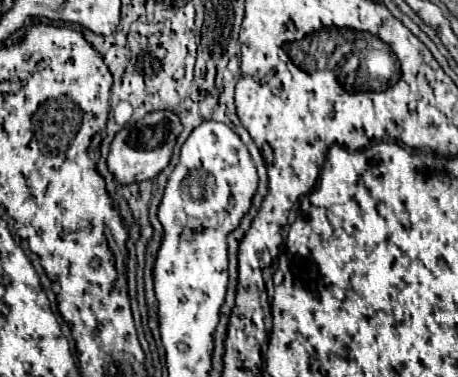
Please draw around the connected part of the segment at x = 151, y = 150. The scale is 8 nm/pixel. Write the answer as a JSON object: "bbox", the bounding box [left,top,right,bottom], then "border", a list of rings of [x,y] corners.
{"bbox":[107,110,183,184],"border":[[[171,110],[151,112],[145,118],[141,118],[139,122],[125,126],[115,136],[109,158],[107,158],[109,170],[115,174],[115,180],[119,180],[123,184],[131,184],[131,182],[143,182],[143,180],[155,178],[169,164],[173,146],[181,132],[183,132],[183,122]]]}

